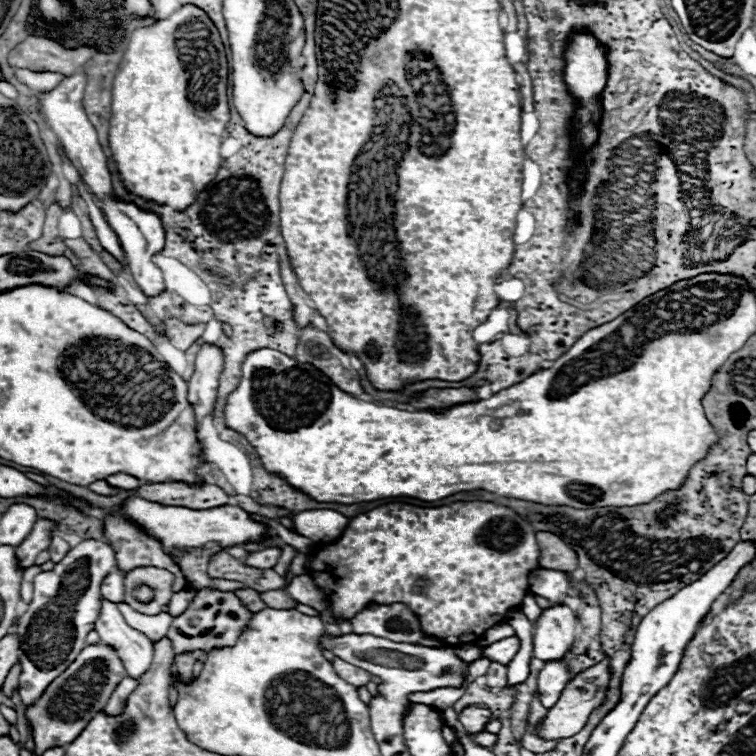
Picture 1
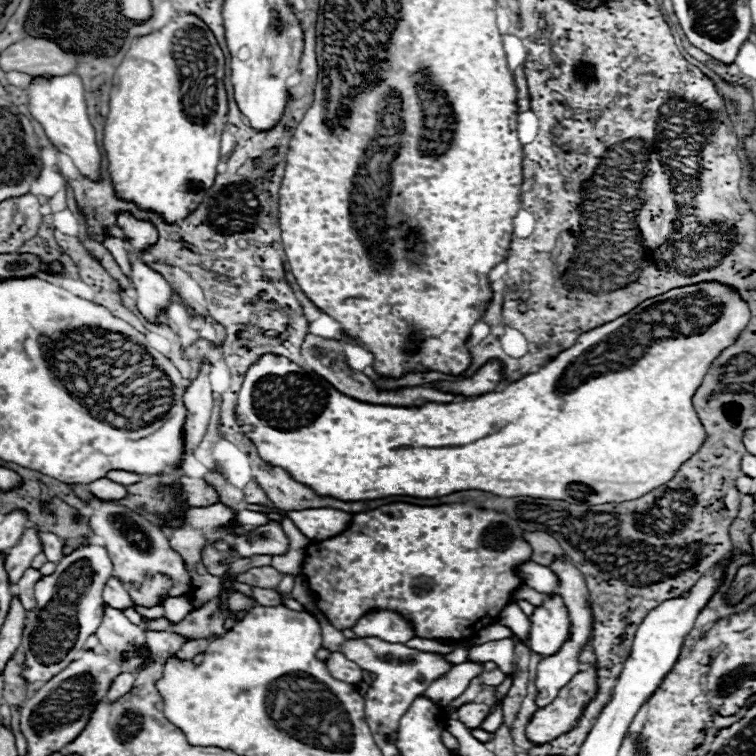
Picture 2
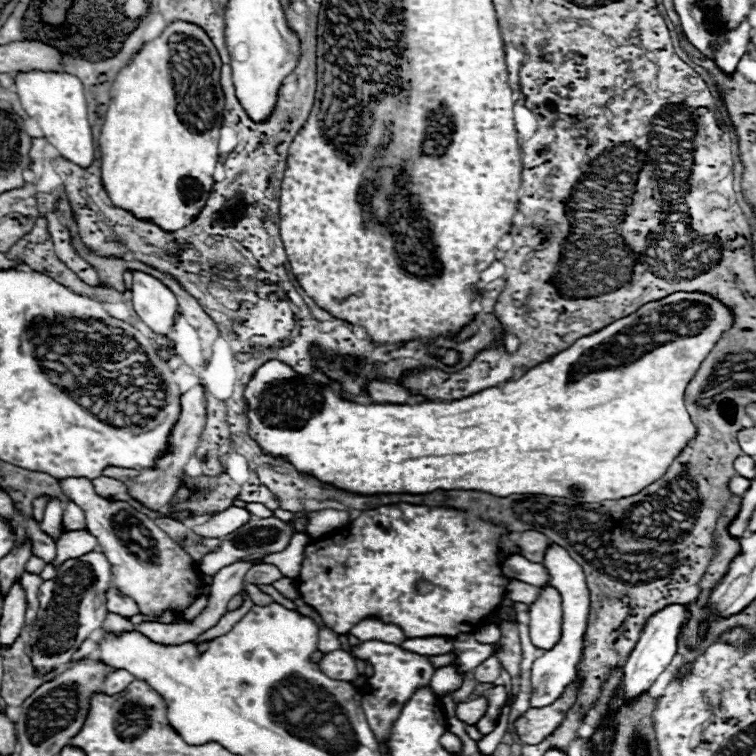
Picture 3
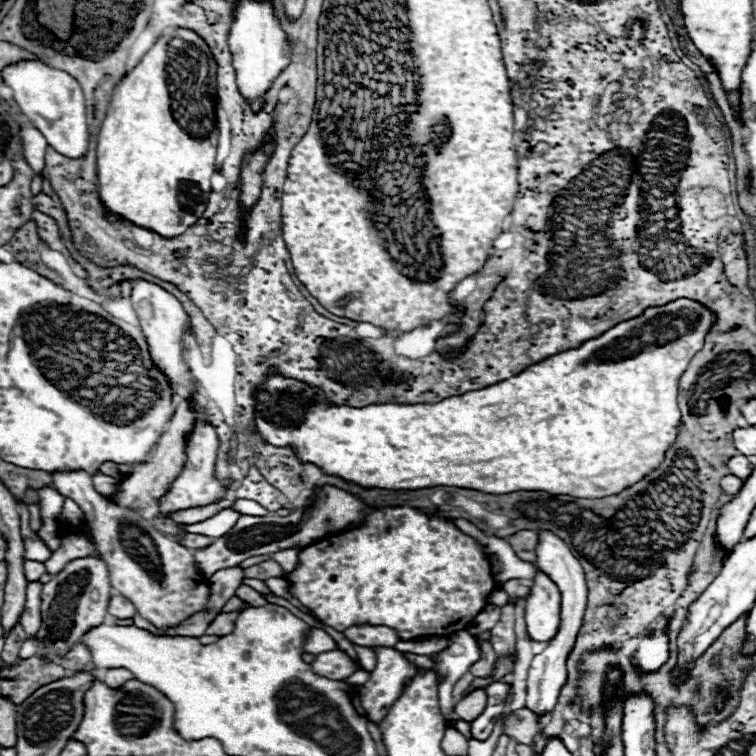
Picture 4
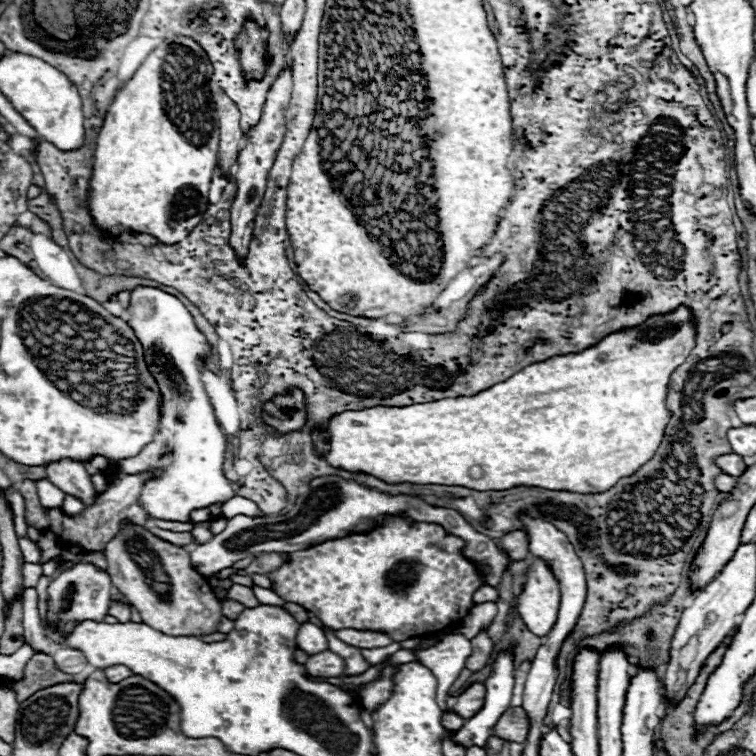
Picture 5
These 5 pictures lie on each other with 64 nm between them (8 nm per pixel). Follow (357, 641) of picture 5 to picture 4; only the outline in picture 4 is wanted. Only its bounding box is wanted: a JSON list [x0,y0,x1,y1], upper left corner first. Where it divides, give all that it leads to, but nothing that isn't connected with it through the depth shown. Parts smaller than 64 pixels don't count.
[344,626,400,646]

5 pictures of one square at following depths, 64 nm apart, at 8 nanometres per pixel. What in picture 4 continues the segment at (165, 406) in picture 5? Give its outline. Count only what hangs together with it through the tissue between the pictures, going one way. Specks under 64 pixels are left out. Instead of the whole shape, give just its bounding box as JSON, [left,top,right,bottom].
[132,280,226,514]

